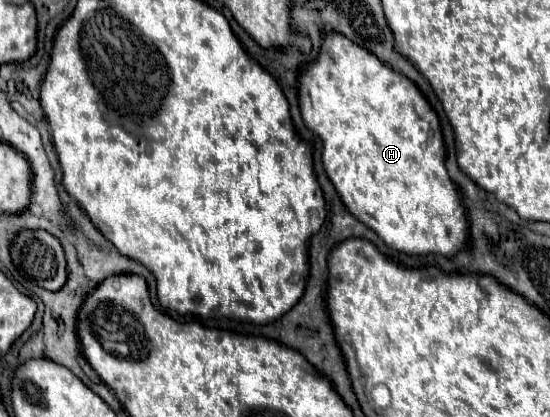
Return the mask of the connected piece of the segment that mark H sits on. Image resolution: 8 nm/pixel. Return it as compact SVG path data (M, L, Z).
M327 33L323 37L323 47L321 47L321 55L315 63L307 65L301 75L299 75L299 105L301 105L301 115L305 125L315 131L321 141L323 141L323 167L331 179L331 183L335 185L337 193L341 195L345 207L359 219L363 221L367 227L371 227L383 241L387 247L407 253L407 255L445 255L447 259L453 259L469 241L469 221L467 221L467 213L461 201L461 193L459 187L453 183L453 179L449 177L447 169L445 169L445 145L443 145L443 133L441 133L441 125L437 119L437 113L431 109L431 105L425 101L425 97L421 95L419 87L407 79L405 75L393 71L389 65L383 65L373 53L367 53L367 49L355 45L351 39L339 35L339 33Z

